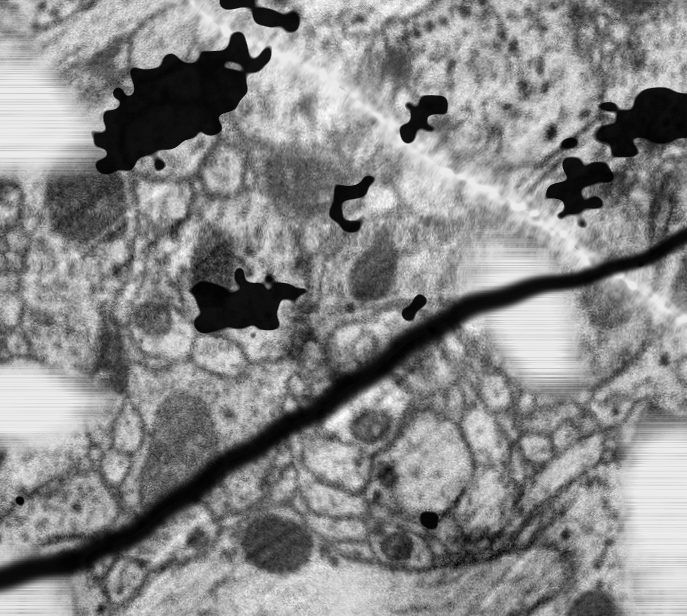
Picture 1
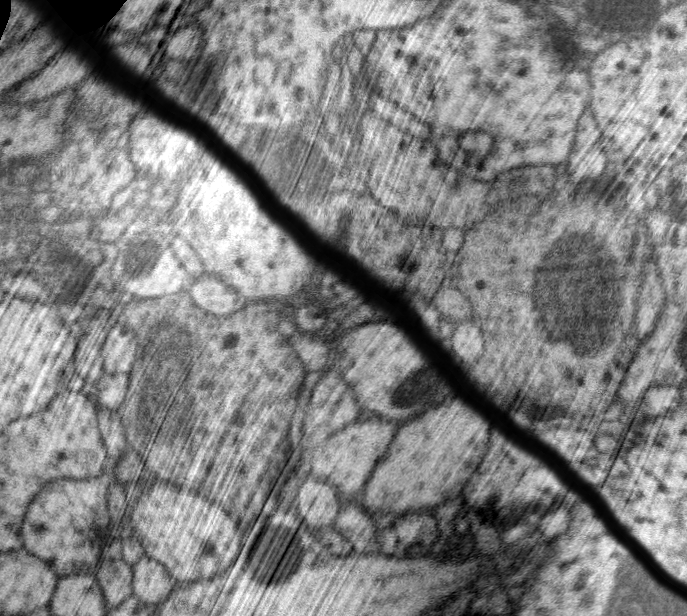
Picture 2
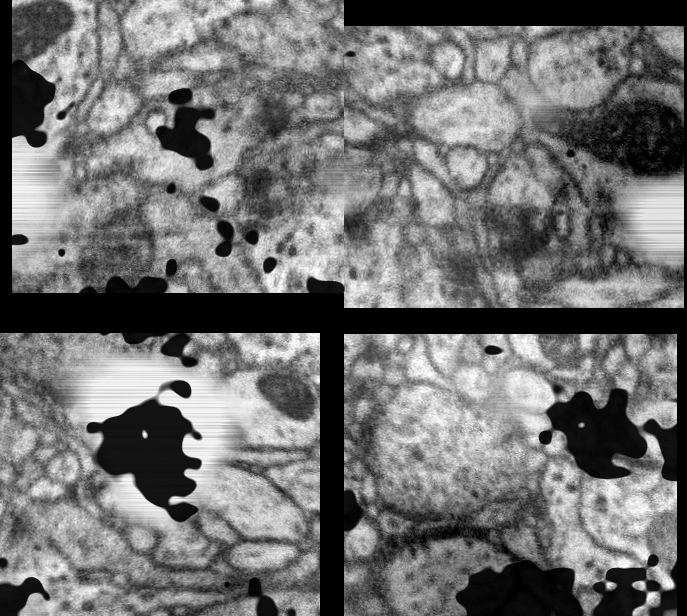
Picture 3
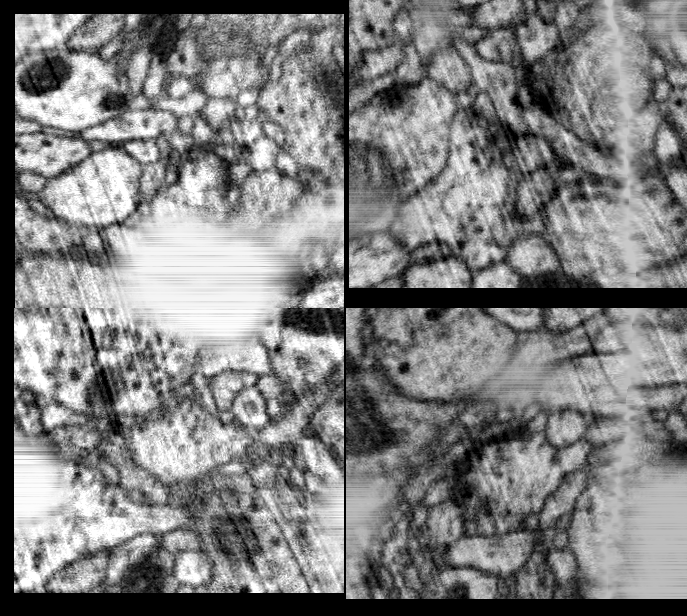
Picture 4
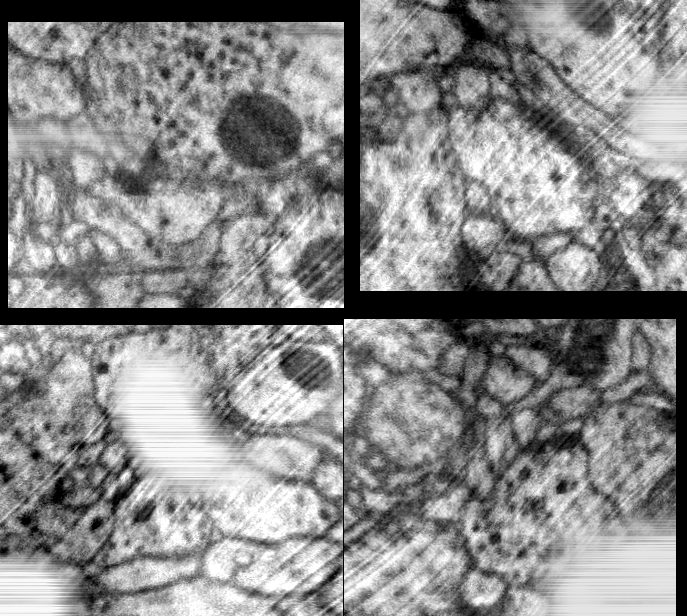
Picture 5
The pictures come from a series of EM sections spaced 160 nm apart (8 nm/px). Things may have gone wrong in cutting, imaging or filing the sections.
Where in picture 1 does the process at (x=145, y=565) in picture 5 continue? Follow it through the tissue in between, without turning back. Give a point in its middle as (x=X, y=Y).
(x=352, y=530)

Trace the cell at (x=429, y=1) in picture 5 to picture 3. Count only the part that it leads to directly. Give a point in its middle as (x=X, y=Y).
(x=448, y=58)

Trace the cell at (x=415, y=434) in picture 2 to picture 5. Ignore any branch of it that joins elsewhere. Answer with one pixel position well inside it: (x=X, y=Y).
(x=244, y=503)

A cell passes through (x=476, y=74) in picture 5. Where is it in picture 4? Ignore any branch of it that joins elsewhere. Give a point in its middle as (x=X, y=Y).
(x=565, y=428)

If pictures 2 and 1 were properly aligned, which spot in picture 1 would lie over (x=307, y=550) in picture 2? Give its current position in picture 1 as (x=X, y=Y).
(x=316, y=540)

